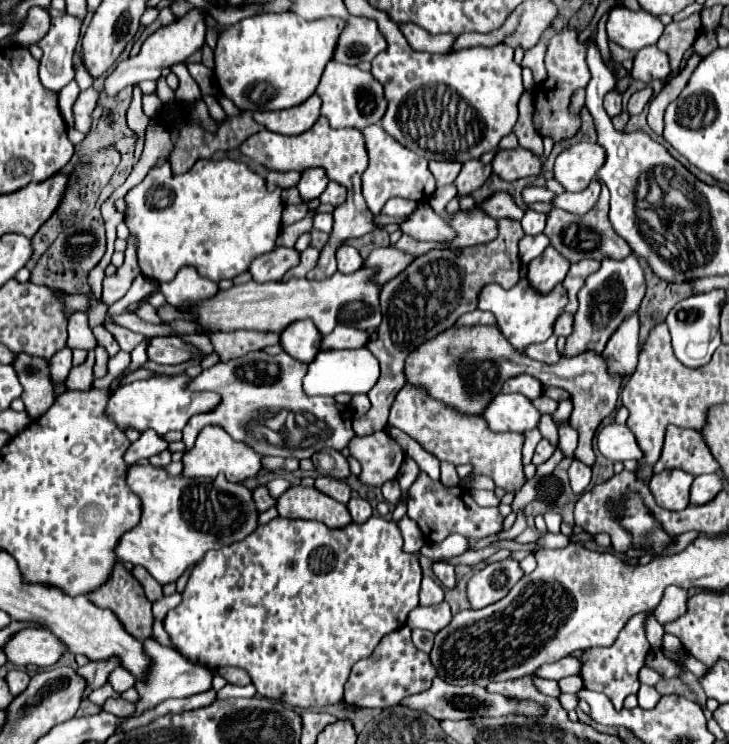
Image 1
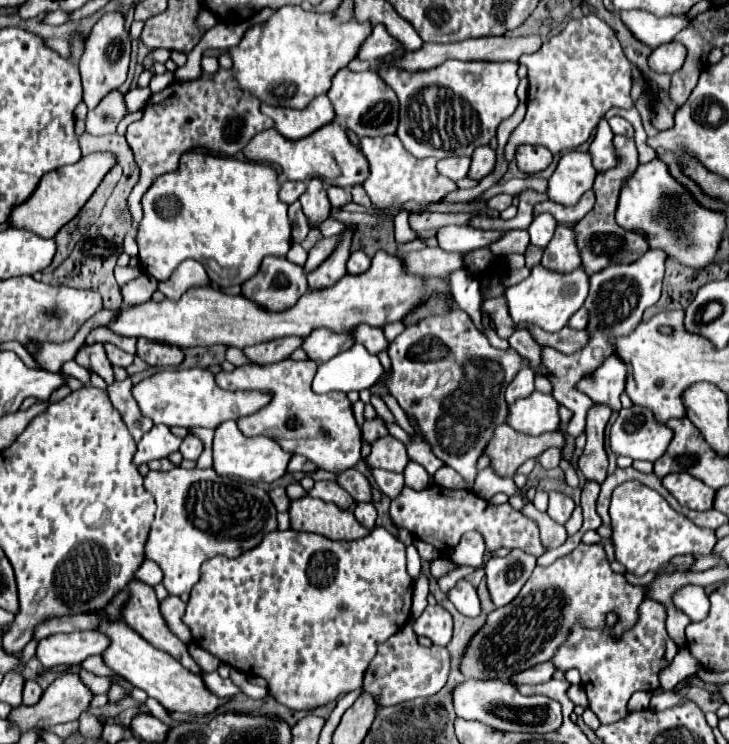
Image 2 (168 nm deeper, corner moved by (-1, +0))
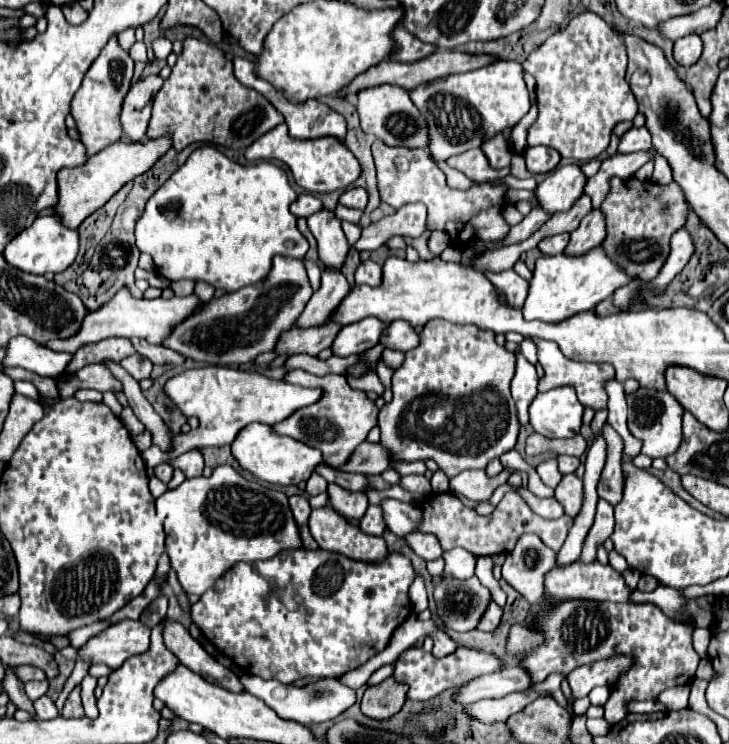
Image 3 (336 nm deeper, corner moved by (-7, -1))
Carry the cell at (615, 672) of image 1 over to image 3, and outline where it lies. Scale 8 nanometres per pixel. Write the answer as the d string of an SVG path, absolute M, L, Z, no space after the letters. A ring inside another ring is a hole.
M542 599L532 607L532 613L526 619L530 629L544 635L544 643L530 651L522 661L522 667L530 675L530 685L542 683L550 673L568 673L574 667L588 665L616 653L634 657L634 667L616 683L606 703L606 721L610 725L620 723L622 717L628 715L626 703L630 699L648 701L656 699L658 693L668 687L688 685L698 669L700 657L692 647L694 629L672 621L652 603L596 603L582 599L552 603Z

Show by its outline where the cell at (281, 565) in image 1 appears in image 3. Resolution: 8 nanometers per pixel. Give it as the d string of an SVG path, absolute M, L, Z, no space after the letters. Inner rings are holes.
M298 549L296 553L280 553L280 557L272 561L237 563L236 569L232 569L212 593L204 593L204 597L192 605L192 619L202 629L202 635L244 673L290 685L300 679L344 675L380 653L388 645L394 629L410 615L408 587L412 581L414 569L410 559L398 553L390 553L382 563L356 563L344 555L322 549ZM286 585L294 585L292 597L284 597Z

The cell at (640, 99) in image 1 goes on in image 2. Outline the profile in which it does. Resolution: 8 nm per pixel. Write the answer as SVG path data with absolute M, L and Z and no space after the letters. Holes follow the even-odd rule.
M596 16L572 18L562 32L552 36L534 54L520 58L528 68L528 110L522 124L510 136L504 158L510 162L520 144L540 144L552 154L566 152L588 140L608 108L632 108L632 68L614 30Z

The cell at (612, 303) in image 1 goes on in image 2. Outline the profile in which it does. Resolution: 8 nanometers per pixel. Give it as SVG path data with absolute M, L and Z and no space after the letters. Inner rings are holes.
M648 250L642 254L636 262L632 264L618 264L618 266L608 266L602 268L600 272L590 276L590 292L584 302L584 308L588 310L588 342L580 350L572 354L562 354L554 348L544 348L542 350L542 364L550 372L550 382L554 386L552 396L558 400L558 404L566 406L572 410L572 418L566 424L566 434L568 436L580 436L584 432L586 424L586 412L592 406L592 400L586 394L580 394L574 384L584 378L586 374L594 372L602 362L604 354L612 354L612 344L610 338L622 338L634 332L634 328L642 320L642 312L648 306L654 306L660 298L660 288L662 288L662 276L664 276L664 260L666 254L662 250Z

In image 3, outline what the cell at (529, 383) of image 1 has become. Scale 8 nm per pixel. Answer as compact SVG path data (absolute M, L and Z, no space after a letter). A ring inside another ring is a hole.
M518 351L516 353L516 375L510 383L510 391L512 391L512 399L516 401L520 425L528 425L528 407L538 393L536 385L538 385L536 367L530 365Z

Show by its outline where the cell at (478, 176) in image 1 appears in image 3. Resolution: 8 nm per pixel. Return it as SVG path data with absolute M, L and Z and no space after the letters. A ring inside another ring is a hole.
M498 133L498 135L494 135L492 139L484 141L482 151L484 151L484 155L488 157L488 161L490 161L490 165L492 165L494 169L502 169L502 167L508 167L508 165L510 165L512 149L510 149L508 139L506 139L502 133Z

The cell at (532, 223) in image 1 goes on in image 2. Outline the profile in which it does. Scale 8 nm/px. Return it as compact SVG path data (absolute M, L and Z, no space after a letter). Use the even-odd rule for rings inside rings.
M538 214L534 218L534 222L530 224L528 232L530 232L530 242L534 246L540 246L540 248L546 248L546 244L552 240L554 236L554 230L556 230L556 220L550 216L550 214Z

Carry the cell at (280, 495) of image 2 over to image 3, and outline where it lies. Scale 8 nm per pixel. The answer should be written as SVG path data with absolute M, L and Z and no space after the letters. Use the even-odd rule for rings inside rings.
M304 495L290 497L290 509L292 509L298 525L308 525L308 517L312 513L312 507L310 507L310 503L308 503L308 499Z

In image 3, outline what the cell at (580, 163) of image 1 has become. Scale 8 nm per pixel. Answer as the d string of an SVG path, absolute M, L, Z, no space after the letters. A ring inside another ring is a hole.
M564 165L550 173L536 189L536 203L548 213L568 211L576 199L584 193L586 177L580 173L578 165Z

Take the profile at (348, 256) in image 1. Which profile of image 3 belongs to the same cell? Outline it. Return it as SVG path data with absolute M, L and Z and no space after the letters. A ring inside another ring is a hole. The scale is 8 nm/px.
M364 261L356 269L356 285L378 287L382 283L382 267L374 261Z

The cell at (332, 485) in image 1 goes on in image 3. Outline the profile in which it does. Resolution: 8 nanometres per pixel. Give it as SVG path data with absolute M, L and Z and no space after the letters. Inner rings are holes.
M328 485L328 495L330 495L330 505L346 517L360 519L368 509L368 497L364 493L352 493L340 489L338 485Z

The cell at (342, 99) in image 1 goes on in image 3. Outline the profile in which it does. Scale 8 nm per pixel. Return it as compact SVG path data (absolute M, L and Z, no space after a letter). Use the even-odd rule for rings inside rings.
M380 85L376 89L364 89L356 95L356 107L360 113L360 125L364 133L372 133L390 147L428 147L428 123L424 115L410 101L406 89L394 85Z

